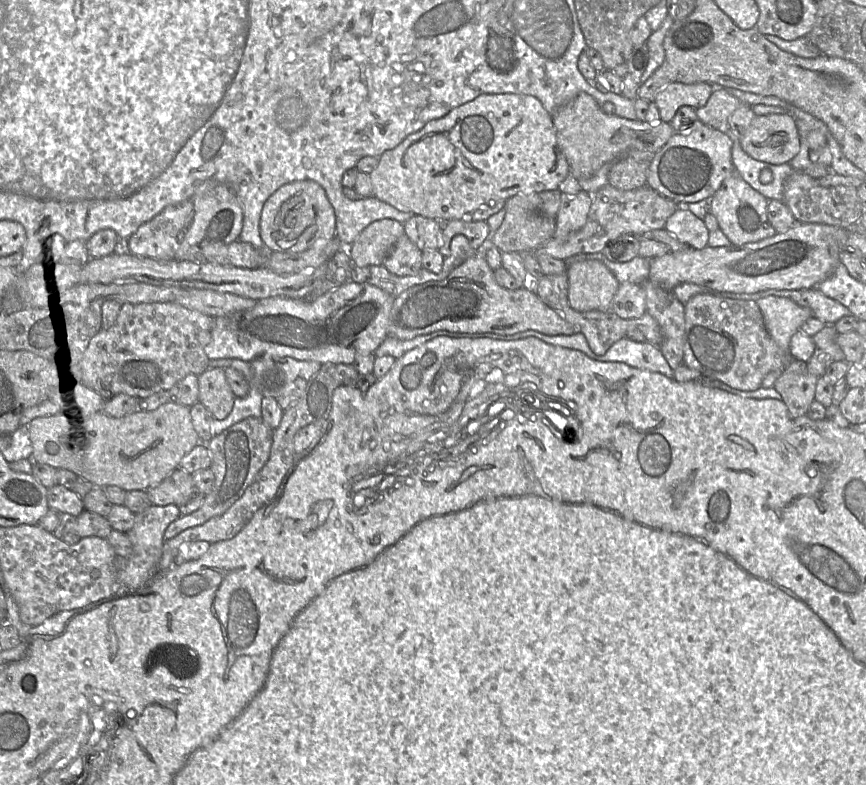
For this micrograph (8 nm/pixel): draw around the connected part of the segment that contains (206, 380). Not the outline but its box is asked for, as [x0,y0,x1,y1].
[199,368,235,420]

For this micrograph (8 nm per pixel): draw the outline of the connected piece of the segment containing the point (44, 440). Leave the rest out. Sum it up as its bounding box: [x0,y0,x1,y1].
[26,400,201,491]

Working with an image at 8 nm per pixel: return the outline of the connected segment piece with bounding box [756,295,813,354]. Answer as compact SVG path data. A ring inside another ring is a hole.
M774 295L761 298L756 303L763 314L766 330L779 348L788 354L791 337L813 317L811 310L789 298Z

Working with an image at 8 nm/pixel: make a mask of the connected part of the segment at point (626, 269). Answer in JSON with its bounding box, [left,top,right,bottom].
[575,252,650,285]

